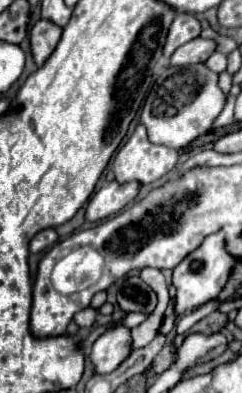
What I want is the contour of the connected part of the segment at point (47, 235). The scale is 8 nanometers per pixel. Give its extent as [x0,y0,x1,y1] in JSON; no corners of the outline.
[30,229,58,253]

